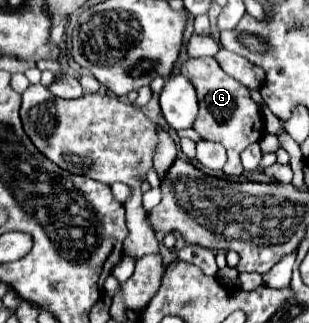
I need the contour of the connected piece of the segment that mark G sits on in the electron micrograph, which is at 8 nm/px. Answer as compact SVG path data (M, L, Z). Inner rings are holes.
M190 58L182 66L182 74L194 84L194 88L198 92L198 100L200 100L200 112L194 122L194 130L204 140L220 142L226 148L228 160L226 160L222 172L228 178L242 176L244 168L240 164L240 152L246 146L258 142L266 132L260 106L252 100L250 90L246 86L242 86L238 80L234 80L232 76L228 76L214 58Z

